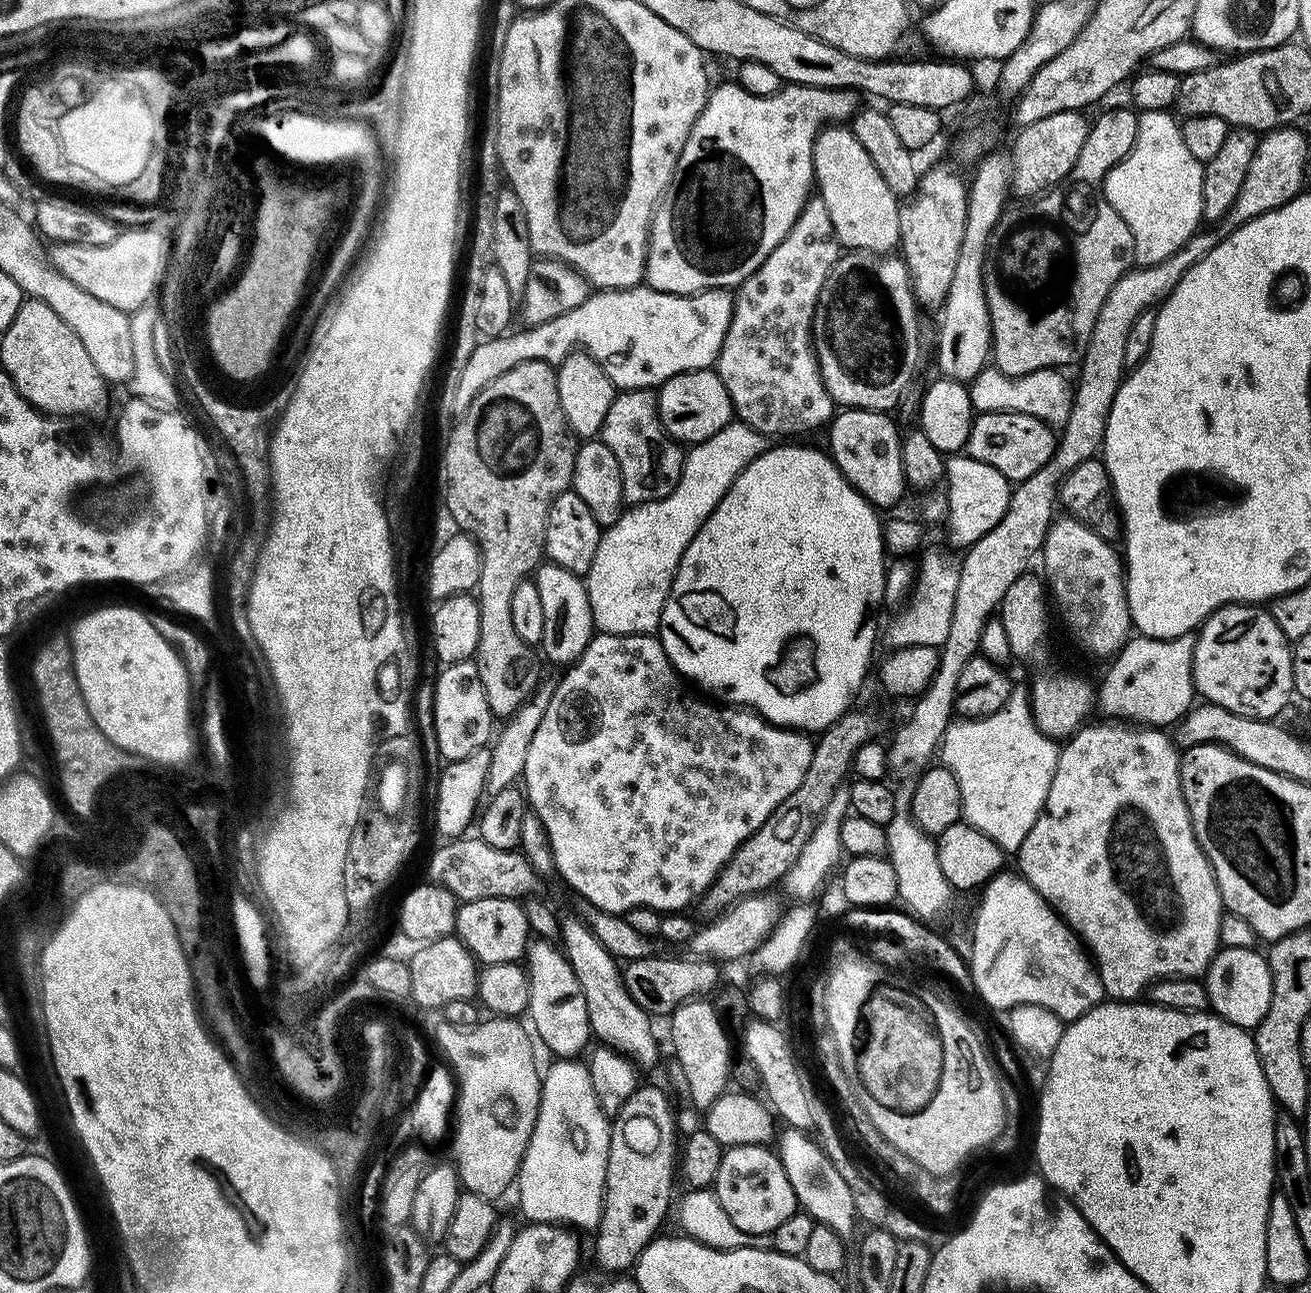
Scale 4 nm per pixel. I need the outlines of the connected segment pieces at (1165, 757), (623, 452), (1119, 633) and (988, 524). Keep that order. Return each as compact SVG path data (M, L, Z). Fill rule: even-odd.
M1124 722L1102 723L1106 724L1089 723L1081 727L1069 736L1060 748L1058 766L1050 782L1050 794L1046 794L1046 802L1034 826L1030 826L1026 842L1022 842L1022 846L1014 853L1014 860L1020 867L1017 868L1019 875L1023 876L1027 884L1034 886L1034 890L1038 890L1040 897L1056 910L1061 920L1080 937L1085 949L1094 957L1105 997L1116 1002L1136 1002L1143 997L1140 995L1143 992L1145 995L1146 990L1151 989L1158 980L1203 977L1221 947L1220 923L1224 916L1226 917L1226 909L1220 897L1218 882L1214 878L1214 870L1196 840L1194 826L1190 822L1180 781L1181 749L1175 739L1159 727L1129 726Z
M651 389L619 391L598 434L618 461L627 505L647 504L652 499L660 499L677 485L684 468L685 453L683 447L662 428L656 410L656 395Z
M1064 514L1053 519L1042 549L1042 579L1050 593L1055 615L1084 652L1112 658L1120 651L1134 625L1124 589L1124 562L1109 541L1099 537L1075 517ZM1056 603L1056 604L1055 604ZM1129 631L1129 632L1128 632Z
M952 454L944 463L945 484L948 488L944 494L948 538L959 550L966 550L1002 520L1009 508L1013 492L1012 482L986 462L979 462L966 454Z

